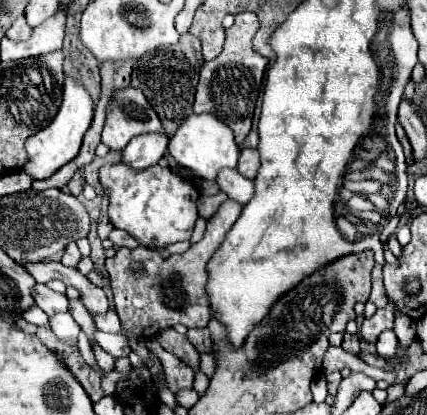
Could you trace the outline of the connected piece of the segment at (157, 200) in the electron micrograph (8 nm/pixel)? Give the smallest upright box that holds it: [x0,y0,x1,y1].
[101,164,199,248]

